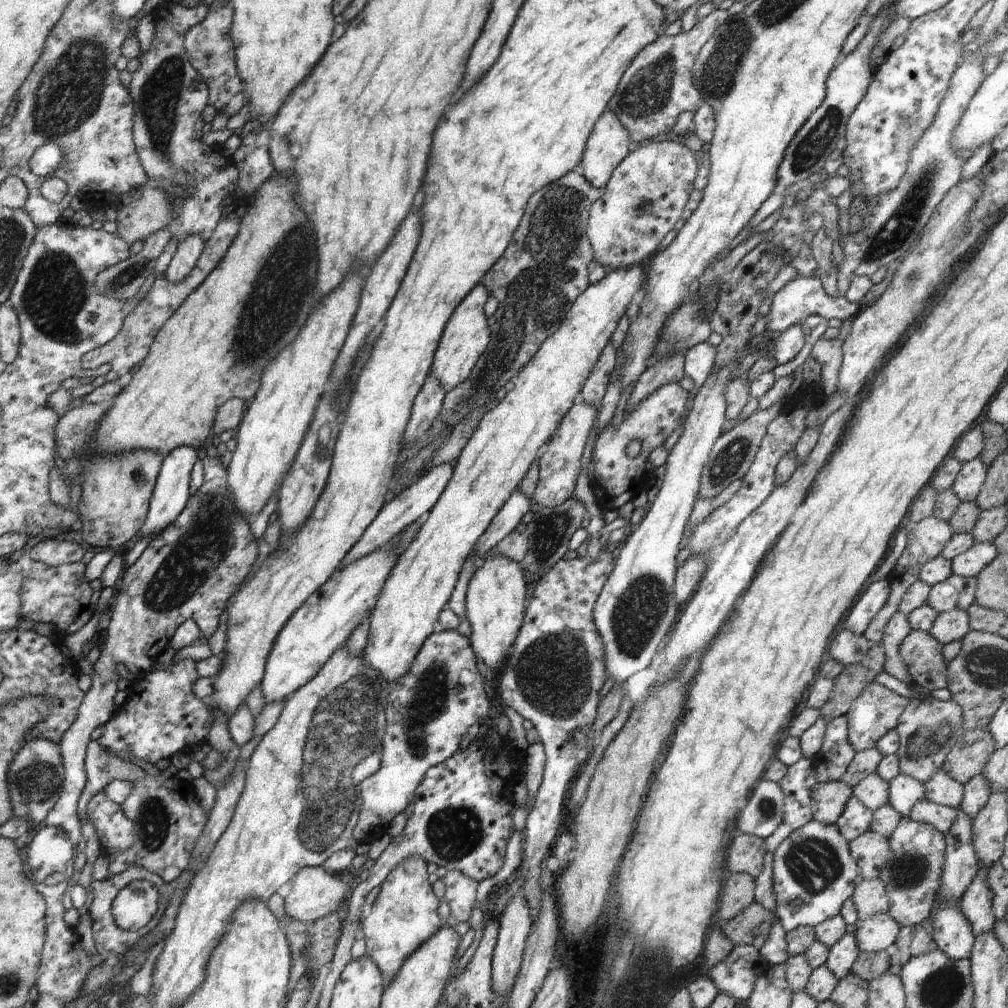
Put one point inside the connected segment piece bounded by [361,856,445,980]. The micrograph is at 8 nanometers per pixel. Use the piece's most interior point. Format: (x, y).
(404, 915)

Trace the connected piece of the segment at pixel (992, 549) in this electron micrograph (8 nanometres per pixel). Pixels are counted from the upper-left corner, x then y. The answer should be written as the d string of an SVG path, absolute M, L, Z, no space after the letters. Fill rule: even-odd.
M992 542L975 543L967 552L961 553L951 561L953 575L962 577L978 577L998 557L996 546Z

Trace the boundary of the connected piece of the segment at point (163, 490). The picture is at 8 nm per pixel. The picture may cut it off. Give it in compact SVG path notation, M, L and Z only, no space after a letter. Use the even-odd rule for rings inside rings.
M180 446L163 458L161 470L149 503L149 512L144 524L140 528L140 537L154 536L162 533L171 526L176 518L184 511L188 500L191 498L190 481L193 466L199 458L198 450L193 447Z

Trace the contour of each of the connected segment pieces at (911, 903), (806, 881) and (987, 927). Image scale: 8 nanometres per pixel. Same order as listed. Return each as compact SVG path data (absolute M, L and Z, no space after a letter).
M901 817L888 844L892 856L888 858L878 876L882 884L885 884L886 896L890 898L890 910L887 913L901 928L914 927L929 916L936 892L940 890L945 863L945 835L928 824L922 824L910 817Z
M814 819L796 829L776 848L772 874L776 895L774 914L786 932L798 927L815 927L840 915L842 905L864 879L852 858L849 842L837 825L826 825Z
M979 868L972 884L960 899L959 906L964 918L970 922L974 936L992 931L997 922L992 910L992 898L986 882L986 869Z

